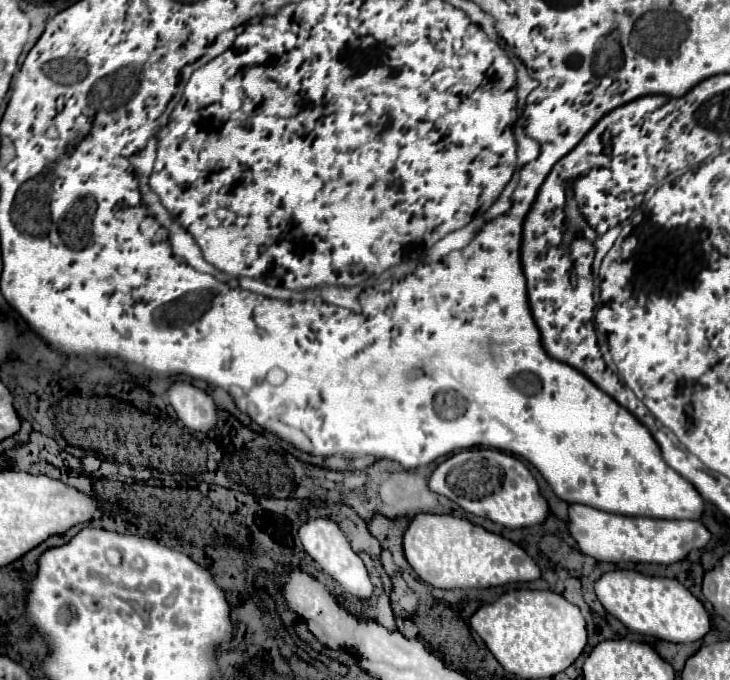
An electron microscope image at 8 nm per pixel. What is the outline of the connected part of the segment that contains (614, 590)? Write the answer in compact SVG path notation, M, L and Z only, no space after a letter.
M612 570L596 580L594 590L604 610L632 632L650 634L668 642L694 642L710 630L708 612L678 580L650 578L634 570Z

